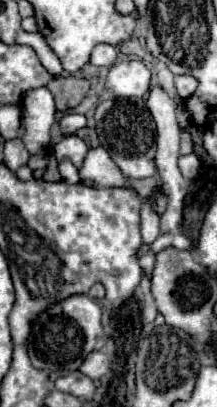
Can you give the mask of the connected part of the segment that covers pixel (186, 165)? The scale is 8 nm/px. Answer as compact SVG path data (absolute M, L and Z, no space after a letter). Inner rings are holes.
M187 154L187 156L179 158L179 168L187 180L193 180L193 178L197 178L197 174L201 170L201 162L195 154Z

